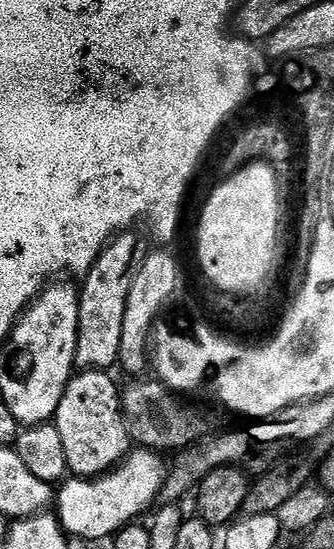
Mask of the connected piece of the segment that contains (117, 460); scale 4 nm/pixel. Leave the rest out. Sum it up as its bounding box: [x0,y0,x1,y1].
[54,370,133,478]

